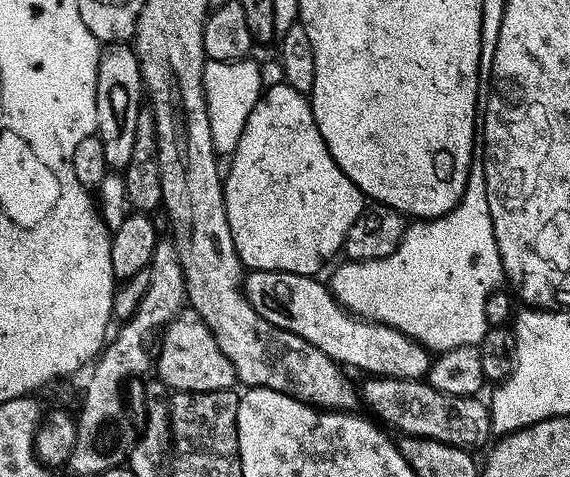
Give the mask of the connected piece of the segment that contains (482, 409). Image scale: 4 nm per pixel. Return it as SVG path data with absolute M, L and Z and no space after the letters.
M373 375L365 380L368 381L365 382L364 388L362 384L363 403L364 400L368 403L367 411L373 417L380 416L376 418L381 425L389 429L397 428L404 436L430 438L452 448L476 450L479 444L489 443L492 436L492 414L489 405L476 400L480 398L475 395L451 396L434 390L431 384L423 379L407 380L404 377Z

